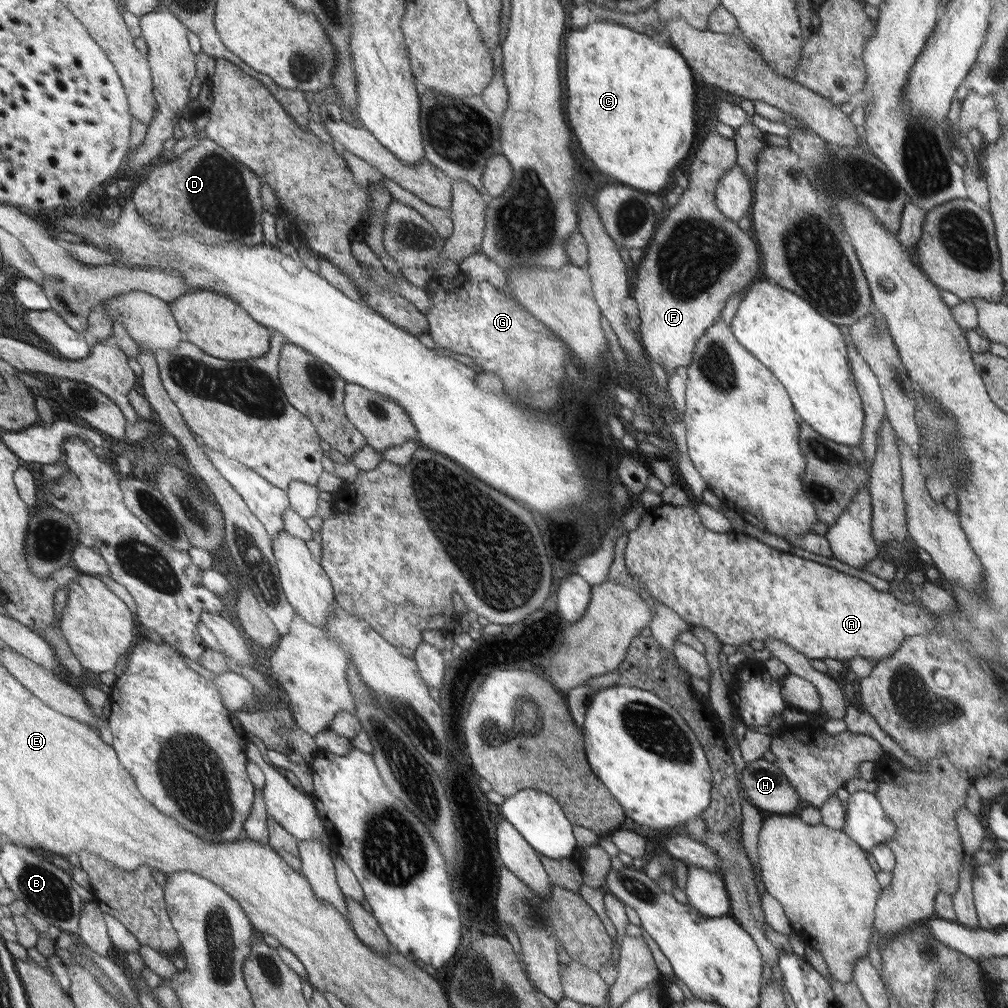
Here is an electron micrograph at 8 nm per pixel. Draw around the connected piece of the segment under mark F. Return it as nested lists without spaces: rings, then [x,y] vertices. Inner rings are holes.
[[[710,133],[704,142],[694,160],[692,160],[692,165],[690,166],[689,185],[682,195],[679,196],[679,202],[677,205],[672,206],[670,212],[666,215],[664,222],[661,222],[660,228],[656,230],[655,237],[652,238],[652,244],[646,248],[642,259],[640,260],[640,266],[638,268],[638,281],[635,284],[635,291],[633,292],[632,305],[636,309],[640,317],[639,326],[639,336],[641,337],[642,349],[646,353],[648,360],[653,360],[658,363],[664,372],[671,377],[676,368],[684,366],[688,369],[695,355],[695,350],[697,348],[697,342],[704,333],[707,332],[712,325],[720,318],[720,310],[724,308],[726,300],[730,298],[735,292],[739,291],[740,288],[746,287],[748,282],[752,282],[758,274],[758,248],[754,244],[754,240],[748,236],[746,231],[743,231],[738,227],[736,222],[732,222],[730,218],[726,218],[720,211],[718,204],[715,202],[715,190],[719,185],[719,180],[734,166],[737,165],[738,161],[738,148],[735,146],[734,139],[724,138],[720,134]]]

